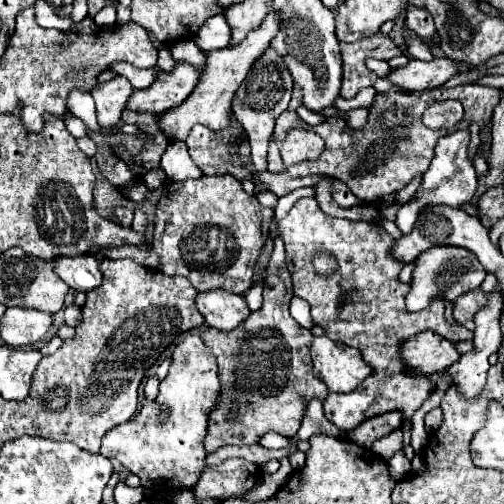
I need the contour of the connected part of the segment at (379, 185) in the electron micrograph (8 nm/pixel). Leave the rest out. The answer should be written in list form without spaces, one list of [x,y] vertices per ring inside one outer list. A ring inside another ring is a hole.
[[[460,85],[454,89],[432,89],[432,91],[416,91],[416,93],[378,93],[374,105],[370,107],[368,125],[364,131],[350,129],[340,117],[328,117],[326,123],[316,125],[316,133],[324,139],[326,147],[316,161],[304,161],[292,167],[284,167],[280,157],[280,143],[272,141],[268,149],[268,171],[272,173],[288,173],[290,177],[306,177],[308,173],[324,173],[334,179],[344,181],[350,191],[360,197],[360,201],[376,201],[384,195],[396,193],[410,183],[410,179],[418,173],[424,173],[434,157],[434,145],[440,137],[454,129],[432,131],[424,127],[422,113],[436,101],[458,99],[464,105],[464,117],[458,127],[470,127],[472,123],[480,127],[490,127],[494,105],[498,105],[502,97],[502,89],[486,87],[486,85]]]

